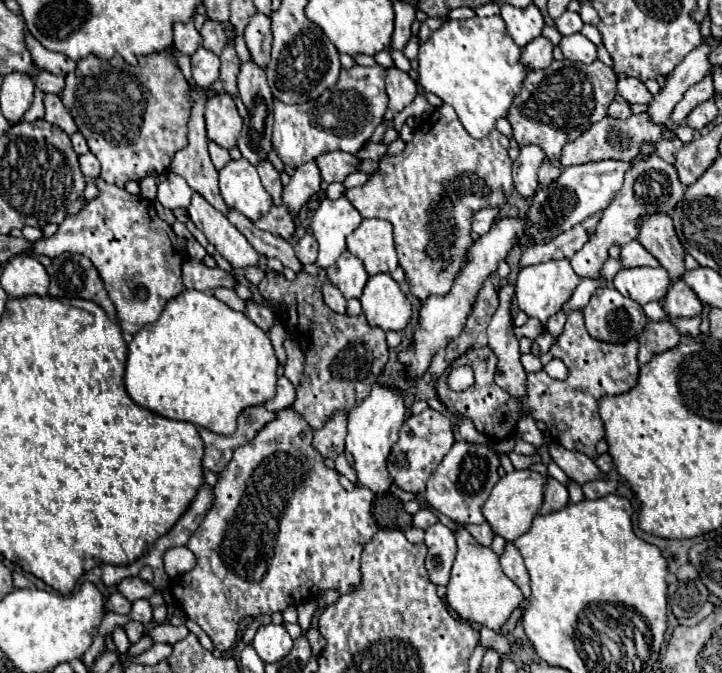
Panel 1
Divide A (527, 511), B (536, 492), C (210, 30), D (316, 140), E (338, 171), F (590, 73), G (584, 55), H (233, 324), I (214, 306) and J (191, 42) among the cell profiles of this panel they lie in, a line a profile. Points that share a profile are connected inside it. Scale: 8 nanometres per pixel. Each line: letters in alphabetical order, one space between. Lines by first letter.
A B
C
D
E
F
G
H I
J

